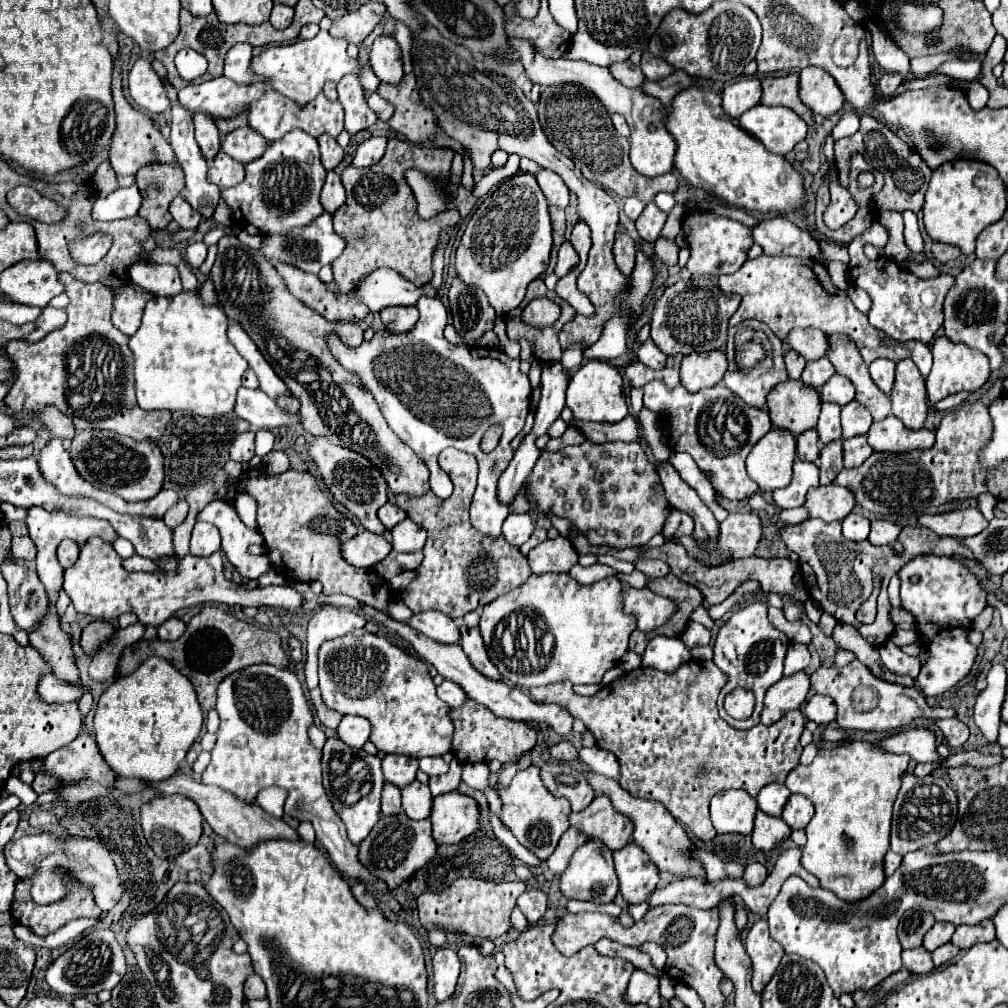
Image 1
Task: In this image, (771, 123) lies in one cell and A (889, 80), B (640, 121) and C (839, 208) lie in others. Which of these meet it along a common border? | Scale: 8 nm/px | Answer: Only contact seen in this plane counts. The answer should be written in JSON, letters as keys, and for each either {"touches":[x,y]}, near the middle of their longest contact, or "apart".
{"A":"apart","B":"apart","C":"apart"}

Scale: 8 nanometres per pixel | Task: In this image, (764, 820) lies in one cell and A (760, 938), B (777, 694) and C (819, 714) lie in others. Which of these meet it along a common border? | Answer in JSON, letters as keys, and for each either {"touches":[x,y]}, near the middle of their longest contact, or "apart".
{"A":"apart","B":"apart","C":"apart"}

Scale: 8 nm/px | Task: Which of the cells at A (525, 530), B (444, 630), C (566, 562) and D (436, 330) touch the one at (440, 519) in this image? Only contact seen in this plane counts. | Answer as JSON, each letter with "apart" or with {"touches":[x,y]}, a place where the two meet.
{"A":{"touches":[509,542]},"B":{"touches":[438,611]},"C":{"touches":[529,564]},"D":{"touches":[452,487]}}

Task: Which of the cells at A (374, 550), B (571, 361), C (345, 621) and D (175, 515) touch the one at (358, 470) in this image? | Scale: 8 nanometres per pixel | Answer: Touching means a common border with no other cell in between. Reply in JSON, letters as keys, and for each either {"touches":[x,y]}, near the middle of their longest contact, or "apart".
{"A":{"touches":[372,531]},"B":"apart","C":"apart","D":"apart"}

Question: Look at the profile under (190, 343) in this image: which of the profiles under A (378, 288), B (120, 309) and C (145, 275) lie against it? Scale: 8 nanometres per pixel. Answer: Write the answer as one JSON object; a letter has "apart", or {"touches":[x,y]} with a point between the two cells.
{"A":"apart","B":{"touches":[141,316]},"C":{"touches":[169,296]}}

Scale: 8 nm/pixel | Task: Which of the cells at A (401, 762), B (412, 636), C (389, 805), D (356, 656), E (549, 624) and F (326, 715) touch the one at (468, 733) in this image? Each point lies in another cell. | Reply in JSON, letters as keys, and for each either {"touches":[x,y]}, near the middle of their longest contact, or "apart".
{"A":"apart","B":{"touches":[497,714]},"C":"apart","D":{"touches":[453,730]},"E":"apart","F":"apart"}

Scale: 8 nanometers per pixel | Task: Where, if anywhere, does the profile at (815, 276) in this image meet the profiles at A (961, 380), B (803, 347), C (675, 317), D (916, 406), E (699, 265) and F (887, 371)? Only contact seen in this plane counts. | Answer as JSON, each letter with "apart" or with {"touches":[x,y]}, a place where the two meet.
{"A":{"touches":[932,362]},"B":{"touches":[805,328]},"C":{"touches":[733,293]},"D":{"touches":[913,363]},"E":{"touches":[733,271]},"F":{"touches":[884,357]}}

